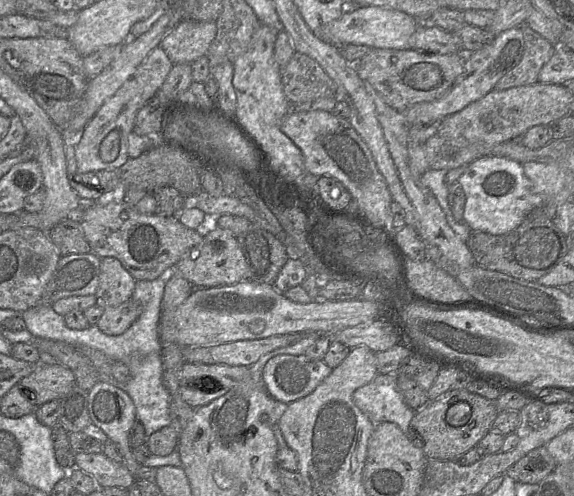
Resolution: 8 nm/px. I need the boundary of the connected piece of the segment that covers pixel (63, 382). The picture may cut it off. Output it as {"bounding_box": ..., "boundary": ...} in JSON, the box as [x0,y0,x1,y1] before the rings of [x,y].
{"bounding_box":[19,364,75,406],"boundary":[[[54,364],[40,365],[19,384],[26,398],[35,406],[52,400],[60,400],[75,385],[75,376],[66,366]]]}

